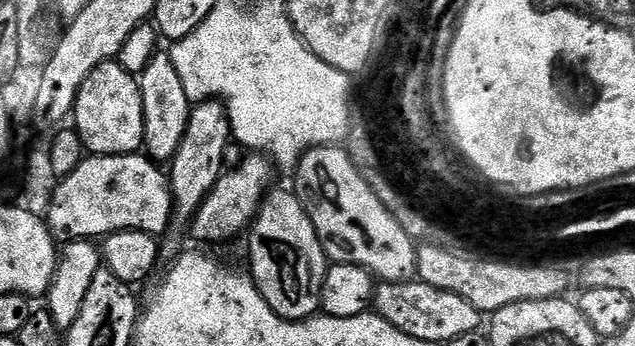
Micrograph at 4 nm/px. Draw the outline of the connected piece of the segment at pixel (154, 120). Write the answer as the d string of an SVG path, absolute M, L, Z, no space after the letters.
M157 52L152 57L150 64L139 75L140 91L142 92L143 102L143 122L144 122L144 150L153 161L168 162L173 155L178 152L182 136L185 134L186 124L189 123L192 103L186 96L185 89L182 86L182 80L178 79L177 69L172 63L172 55L168 52Z

